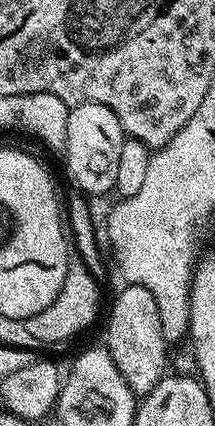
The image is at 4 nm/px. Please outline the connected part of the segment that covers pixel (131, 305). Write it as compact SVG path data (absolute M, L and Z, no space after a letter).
M126 284L123 292L114 300L110 308L110 321L106 324L104 347L110 352L112 362L120 370L124 381L141 398L151 392L162 377L167 375L166 347L168 341L162 332L160 314L156 310L156 298L139 284Z

